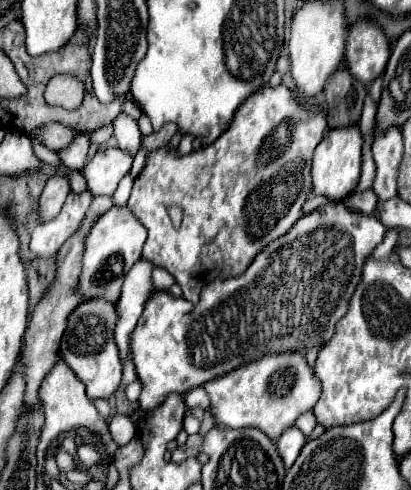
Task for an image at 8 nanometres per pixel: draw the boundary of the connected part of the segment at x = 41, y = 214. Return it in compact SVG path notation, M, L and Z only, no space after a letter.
M62 175L50 177L46 181L46 187L38 201L38 219L44 223L44 221L50 221L52 217L56 217L60 213L68 193L70 193L70 183L66 177L62 177Z

